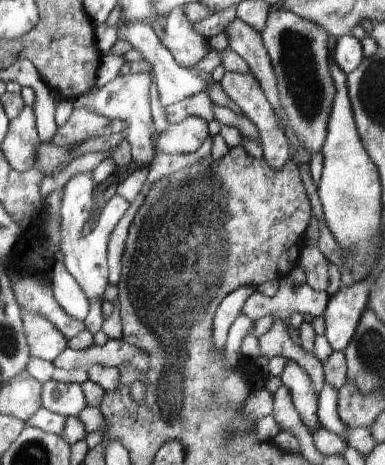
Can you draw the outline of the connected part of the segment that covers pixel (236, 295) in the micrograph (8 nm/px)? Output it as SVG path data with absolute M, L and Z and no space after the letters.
M256 286L241 287L220 302L213 319L212 328L213 342L216 348L224 350L228 330L230 330L234 320L242 314L243 305L248 301L248 298L256 292Z

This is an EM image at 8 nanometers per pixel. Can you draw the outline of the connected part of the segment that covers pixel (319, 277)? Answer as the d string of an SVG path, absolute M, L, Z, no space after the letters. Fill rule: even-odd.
M316 245L304 246L298 266L304 270L307 286L314 291L326 291L329 286L327 262Z

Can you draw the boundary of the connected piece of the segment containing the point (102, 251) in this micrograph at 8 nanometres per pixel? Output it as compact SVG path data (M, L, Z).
M92 172L77 175L64 186L60 250L64 254L64 261L68 271L83 285L89 300L98 298L103 303L102 296L106 294L110 278L110 264L108 264L110 240L112 240L114 230L118 228L118 221L122 222L122 218L128 214L128 210L131 210L131 208L126 197L120 196L120 194L110 194L109 203L101 215L99 224L92 234L86 235L86 224L90 222L92 210L94 210L94 190L96 190L96 186Z

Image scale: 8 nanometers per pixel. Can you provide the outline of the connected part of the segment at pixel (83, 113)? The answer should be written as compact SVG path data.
M74 108L70 122L66 126L60 127L53 144L60 147L73 145L78 143L77 139L81 139L83 142L92 136L119 134L128 129L130 129L128 123L122 120L110 120L87 109Z

